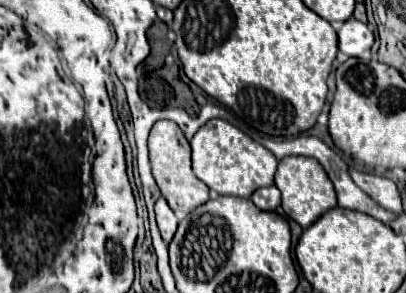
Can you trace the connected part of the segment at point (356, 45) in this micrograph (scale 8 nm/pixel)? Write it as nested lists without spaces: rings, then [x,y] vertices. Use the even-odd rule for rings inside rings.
[[[348,18],[342,28],[338,30],[338,50],[346,56],[360,56],[362,52],[370,50],[374,44],[374,34],[370,28],[356,18]]]

